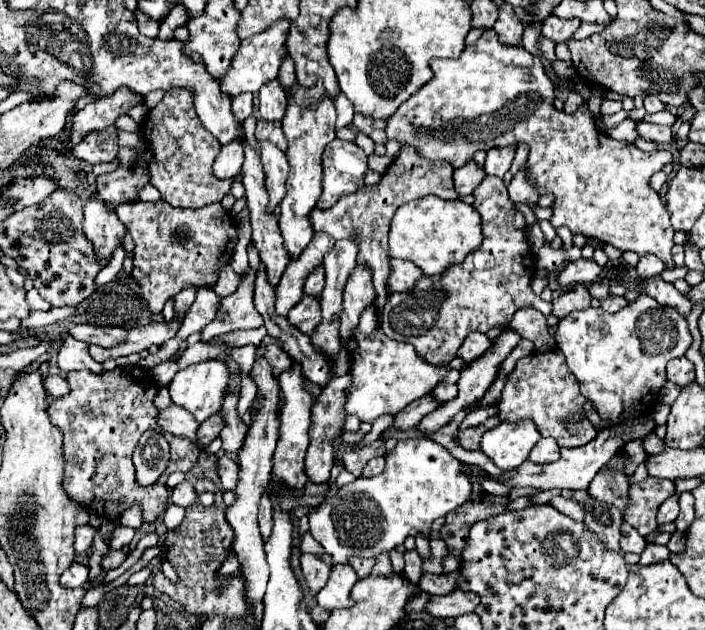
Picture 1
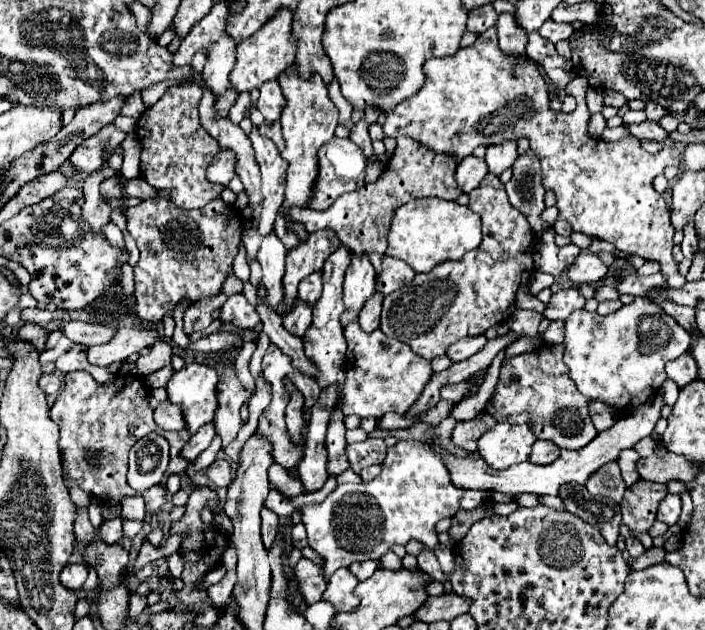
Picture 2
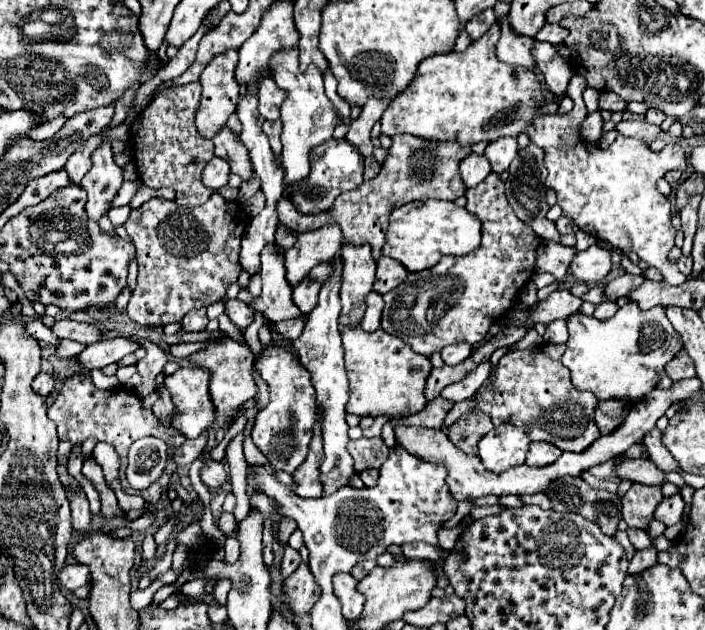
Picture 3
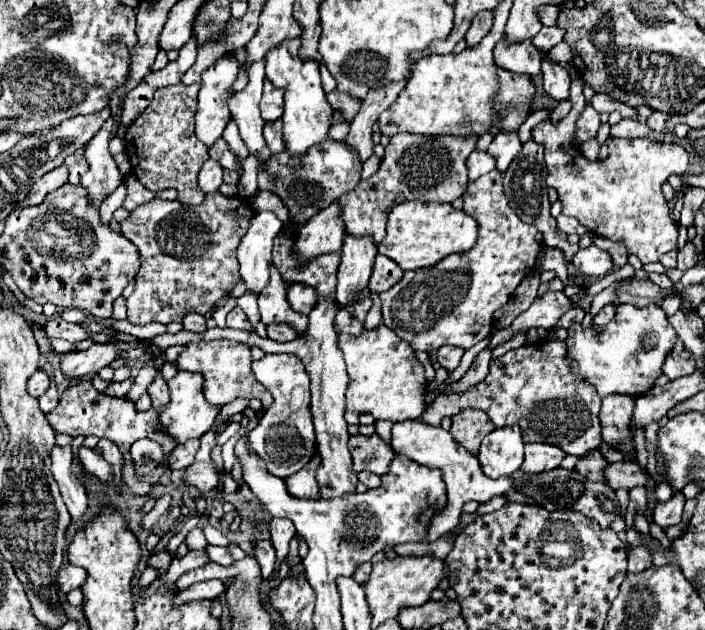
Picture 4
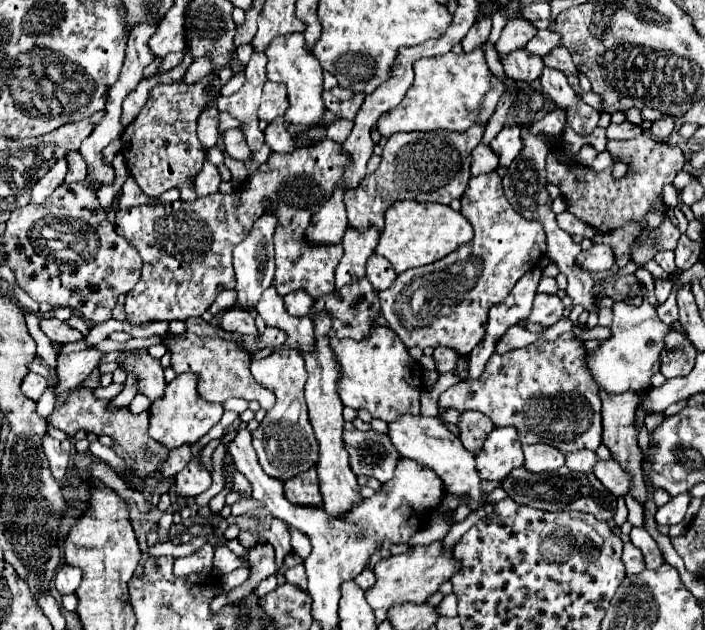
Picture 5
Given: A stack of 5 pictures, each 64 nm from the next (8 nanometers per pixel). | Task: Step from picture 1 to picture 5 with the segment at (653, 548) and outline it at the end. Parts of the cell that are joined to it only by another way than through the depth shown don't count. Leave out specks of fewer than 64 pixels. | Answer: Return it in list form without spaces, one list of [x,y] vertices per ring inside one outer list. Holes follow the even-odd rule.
[[[626,542],[626,544],[624,544],[622,560],[624,560],[624,564],[626,564],[626,572],[628,572],[628,574],[640,574],[640,572],[646,568],[642,550],[638,550],[632,542]]]

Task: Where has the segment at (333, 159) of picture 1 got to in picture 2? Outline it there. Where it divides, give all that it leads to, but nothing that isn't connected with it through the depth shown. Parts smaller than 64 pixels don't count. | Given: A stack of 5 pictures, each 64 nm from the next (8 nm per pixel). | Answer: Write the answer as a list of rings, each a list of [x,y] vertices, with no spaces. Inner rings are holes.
[[[332,138],[326,142],[318,152],[318,180],[314,186],[314,196],[308,204],[308,208],[314,210],[326,210],[334,204],[334,200],[346,192],[354,192],[364,184],[364,168],[366,168],[366,156],[362,150],[348,138]]]

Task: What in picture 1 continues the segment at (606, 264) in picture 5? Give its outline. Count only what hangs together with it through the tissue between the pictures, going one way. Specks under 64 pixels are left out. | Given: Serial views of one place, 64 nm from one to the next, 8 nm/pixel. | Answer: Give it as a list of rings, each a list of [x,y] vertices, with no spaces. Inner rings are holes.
[[[576,260],[576,262],[568,262],[564,266],[564,270],[558,274],[556,282],[562,288],[574,286],[574,284],[590,284],[592,280],[596,280],[600,276],[600,266],[594,260]]]

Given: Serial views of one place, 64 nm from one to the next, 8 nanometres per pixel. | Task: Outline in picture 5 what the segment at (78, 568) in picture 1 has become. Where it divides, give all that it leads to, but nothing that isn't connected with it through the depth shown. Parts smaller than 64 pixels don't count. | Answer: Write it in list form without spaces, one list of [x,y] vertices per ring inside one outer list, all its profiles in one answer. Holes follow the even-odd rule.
[[[60,566],[58,572],[56,572],[56,578],[54,578],[54,586],[60,594],[70,594],[70,592],[76,592],[78,584],[82,580],[82,570],[74,568],[74,566]]]

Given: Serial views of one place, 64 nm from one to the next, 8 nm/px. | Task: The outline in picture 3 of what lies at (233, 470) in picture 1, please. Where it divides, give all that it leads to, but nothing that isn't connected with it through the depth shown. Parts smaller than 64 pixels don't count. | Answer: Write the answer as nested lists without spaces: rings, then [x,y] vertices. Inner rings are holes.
[[[210,460],[202,470],[200,470],[200,478],[206,486],[212,486],[212,488],[218,488],[218,486],[224,486],[226,480],[228,480],[228,472],[226,472],[226,462],[220,460]]]

